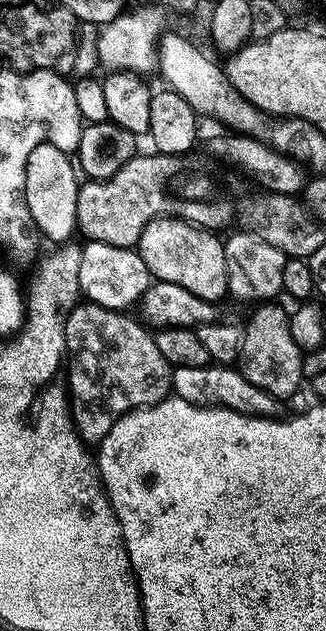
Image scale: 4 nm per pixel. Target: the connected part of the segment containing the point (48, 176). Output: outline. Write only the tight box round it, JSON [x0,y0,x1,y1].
[26,144,81,246]

